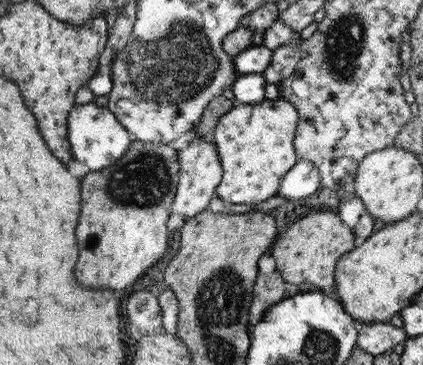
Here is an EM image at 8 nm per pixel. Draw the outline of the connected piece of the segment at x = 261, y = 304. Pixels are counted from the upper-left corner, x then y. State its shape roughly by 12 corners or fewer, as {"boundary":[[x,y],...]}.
{"boundary":[[279,271],[258,272],[253,285],[255,306],[250,306],[250,326],[264,310],[285,296],[286,282]]}

